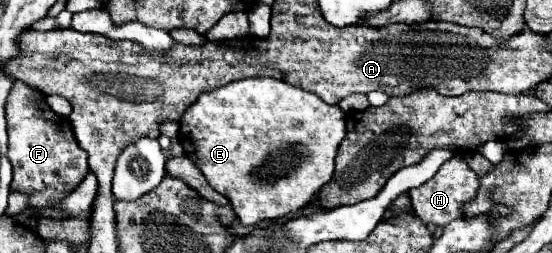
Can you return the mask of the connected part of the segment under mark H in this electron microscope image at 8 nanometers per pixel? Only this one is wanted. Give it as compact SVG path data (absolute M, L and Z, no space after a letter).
M452 158L448 160L426 184L412 188L408 192L410 200L412 200L412 210L414 214L426 222L426 224L436 224L436 226L446 226L452 220L460 218L460 206L474 200L476 192L478 192L478 174L472 172L466 164L464 158Z

